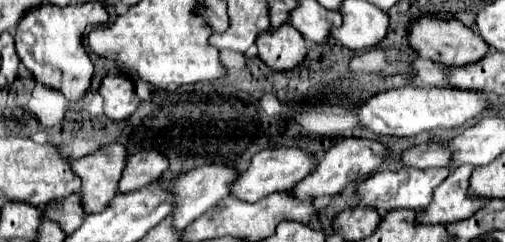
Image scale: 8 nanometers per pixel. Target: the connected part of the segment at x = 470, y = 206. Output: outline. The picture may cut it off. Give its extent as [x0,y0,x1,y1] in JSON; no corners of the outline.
[415,168,487,224]

